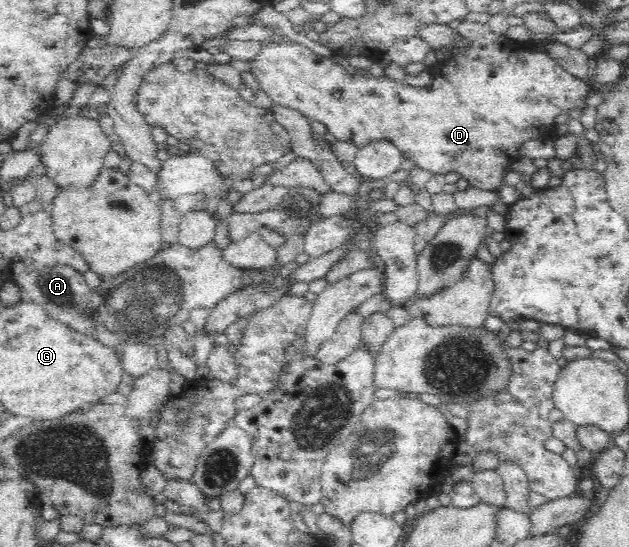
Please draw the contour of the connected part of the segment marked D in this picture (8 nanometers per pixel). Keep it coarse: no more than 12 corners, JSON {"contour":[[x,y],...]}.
{"contour":[[460,22],[432,77],[351,75],[297,42],[260,90],[361,148],[497,190],[591,83]]}

